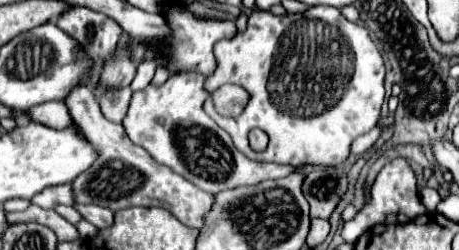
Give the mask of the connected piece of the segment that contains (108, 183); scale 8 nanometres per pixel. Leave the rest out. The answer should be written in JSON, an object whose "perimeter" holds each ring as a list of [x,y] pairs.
{"perimeter":[[[77,87],[77,91],[73,91],[73,95],[65,99],[65,103],[73,121],[83,129],[87,141],[97,151],[95,163],[71,183],[75,203],[99,205],[111,211],[129,209],[135,205],[161,207],[173,213],[187,227],[201,227],[203,211],[213,205],[213,195],[201,191],[181,175],[173,173],[169,167],[155,163],[145,149],[133,145],[131,139],[125,135],[123,125],[109,121],[101,113],[97,97],[89,87]]]}

